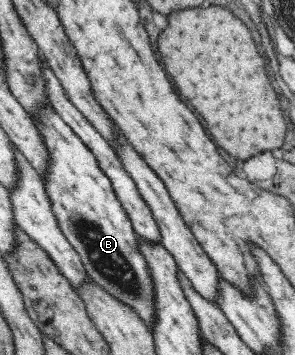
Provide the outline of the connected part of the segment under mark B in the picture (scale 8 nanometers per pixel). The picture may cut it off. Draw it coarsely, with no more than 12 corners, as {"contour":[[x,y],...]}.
{"contour":[[52,107],[41,176],[85,272],[150,329],[139,237],[92,151]]}

